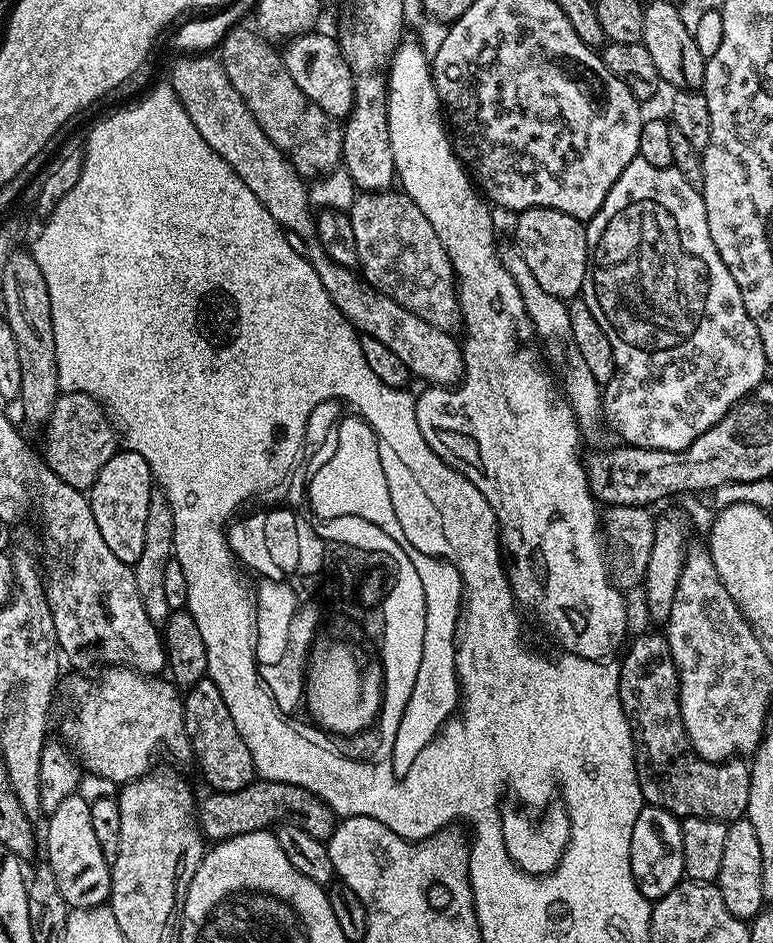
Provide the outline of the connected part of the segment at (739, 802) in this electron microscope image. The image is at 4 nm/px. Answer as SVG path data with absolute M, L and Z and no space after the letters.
M644 632L632 645L627 645L628 653L625 654L624 660L619 661L620 665L620 701L624 704L624 713L628 719L628 725L632 731L632 742L636 745L636 773L638 774L638 782L640 789L644 795L645 801L653 808L664 808L677 818L686 816L709 816L715 820L731 822L739 820L747 813L748 799L750 798L750 770L745 761L740 758L729 758L719 762L715 760L703 760L698 753L692 749L691 742L688 741L686 734L686 726L682 722L682 710L680 709L680 674L676 669L676 662L672 657L671 646L668 644L667 635L656 632Z

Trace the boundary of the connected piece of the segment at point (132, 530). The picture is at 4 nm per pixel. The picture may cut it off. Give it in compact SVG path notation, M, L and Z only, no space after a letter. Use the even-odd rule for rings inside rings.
M117 450L98 470L98 478L90 489L88 504L94 514L94 522L98 522L98 531L106 546L122 562L135 566L138 558L142 558L142 541L146 538L146 513L150 507L150 490L154 487L152 471L142 458L142 454L131 450Z

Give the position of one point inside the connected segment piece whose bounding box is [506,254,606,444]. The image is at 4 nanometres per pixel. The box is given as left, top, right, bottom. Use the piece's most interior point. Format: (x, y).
(550, 315)

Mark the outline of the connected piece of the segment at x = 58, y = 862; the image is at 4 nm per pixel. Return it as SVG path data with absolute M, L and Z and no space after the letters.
M75 794L63 799L48 817L48 856L46 863L54 870L54 879L69 909L98 908L109 903L112 895L110 862L98 846L98 837L90 822L90 803Z

